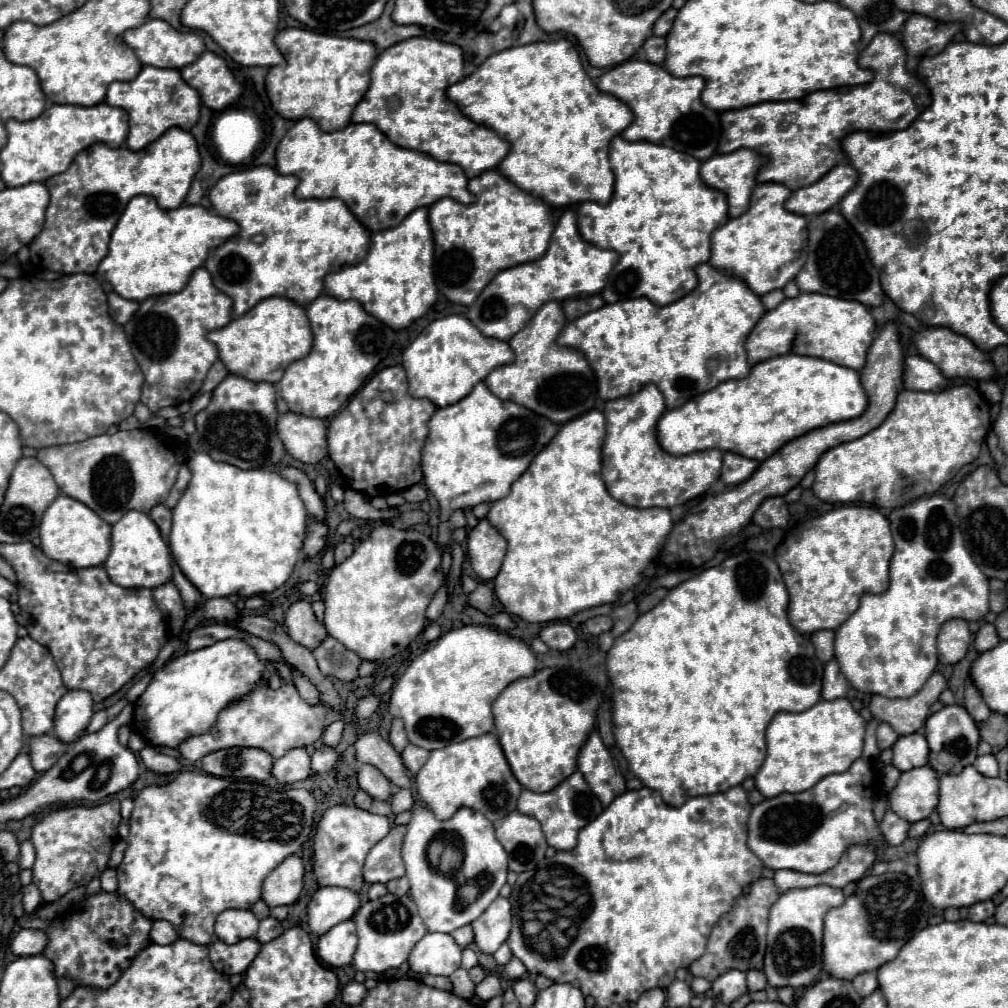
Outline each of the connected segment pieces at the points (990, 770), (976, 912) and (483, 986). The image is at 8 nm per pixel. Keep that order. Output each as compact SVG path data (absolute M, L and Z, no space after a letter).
M985 755L985 757L979 757L973 765L981 775L985 777L997 777L999 775L999 767L997 767L997 759L995 755Z
M981 901L969 907L969 919L971 921L987 921L989 917L993 917L995 913L995 905L993 901Z
M487 975L477 987L475 987L475 995L483 1001L489 1001L491 997L503 993L503 987L501 987L501 979L497 975Z

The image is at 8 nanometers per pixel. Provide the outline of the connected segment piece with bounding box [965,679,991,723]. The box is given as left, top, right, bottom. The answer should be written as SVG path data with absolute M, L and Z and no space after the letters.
M971 679L965 681L965 709L969 711L969 715L971 715L977 723L987 721L989 715L991 715L989 707L985 705L985 701L983 701L981 695L977 693L977 689L971 685Z

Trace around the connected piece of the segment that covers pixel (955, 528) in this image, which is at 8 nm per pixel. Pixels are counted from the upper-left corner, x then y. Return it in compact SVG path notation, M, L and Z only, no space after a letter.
M939 493L917 497L913 503L891 511L889 521L895 539L895 553L889 567L889 587L877 595L865 593L859 609L835 631L835 659L855 689L887 695L889 699L915 695L939 663L935 647L939 627L955 617L981 621L989 611L989 581L967 553L955 515L953 501Z

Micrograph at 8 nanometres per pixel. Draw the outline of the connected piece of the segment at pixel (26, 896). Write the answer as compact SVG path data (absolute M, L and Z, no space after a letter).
M31 883L27 887L23 887L23 907L25 907L25 913L35 913L35 909L43 903L41 895L39 895L39 889Z

